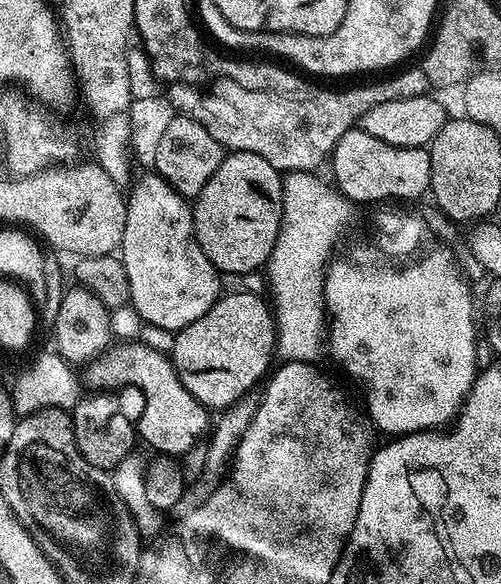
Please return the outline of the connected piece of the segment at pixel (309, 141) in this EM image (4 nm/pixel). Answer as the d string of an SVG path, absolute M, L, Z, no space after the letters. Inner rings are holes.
M422 67L408 69L389 81L377 85L356 85L353 89L328 87L324 97L308 97L308 101L288 101L288 97L275 95L264 97L265 91L245 92L242 86L228 77L221 77L207 87L189 87L173 84L170 100L183 116L193 117L225 150L262 155L266 163L287 172L315 170L315 165L325 164L332 148L346 135L348 129L359 122L370 107L386 103L390 99L414 99L423 97L430 86Z

